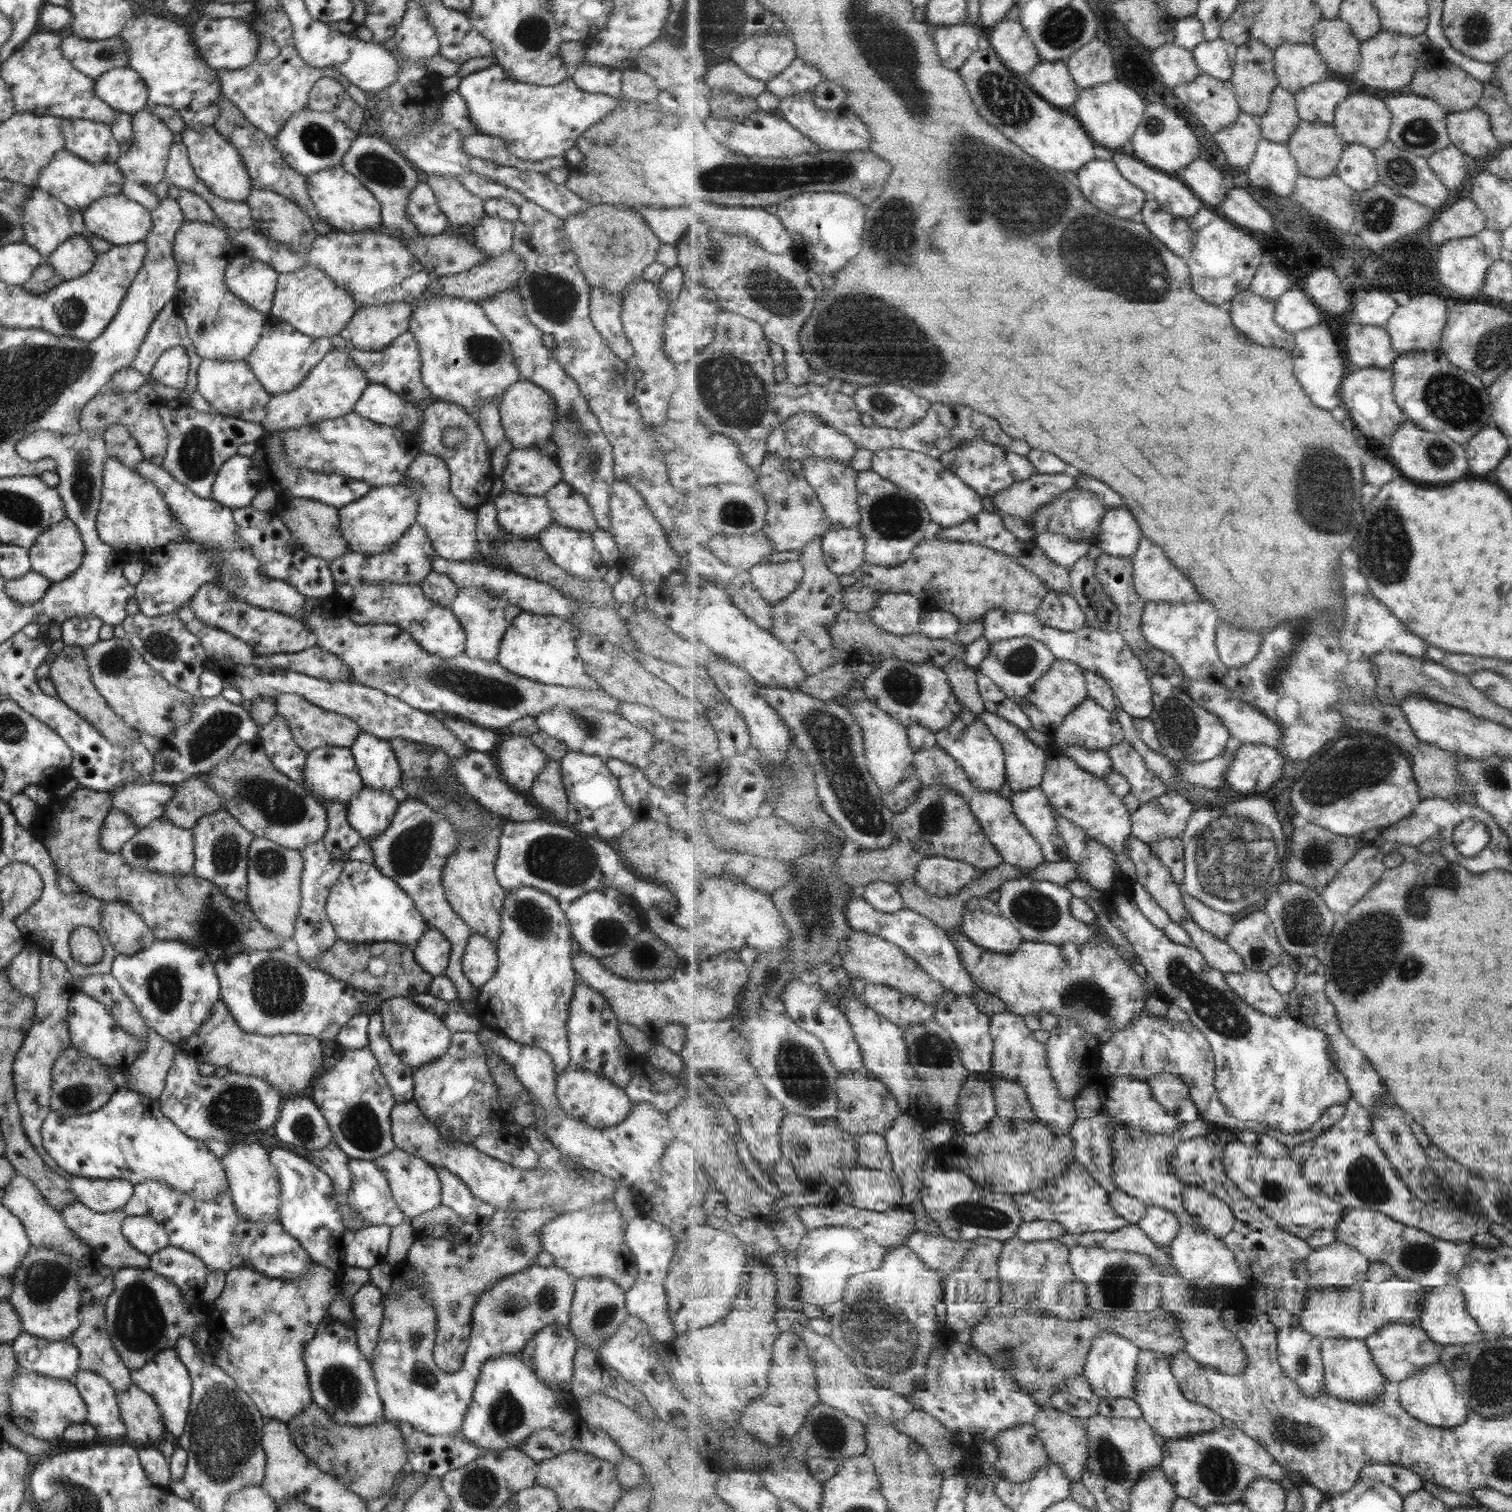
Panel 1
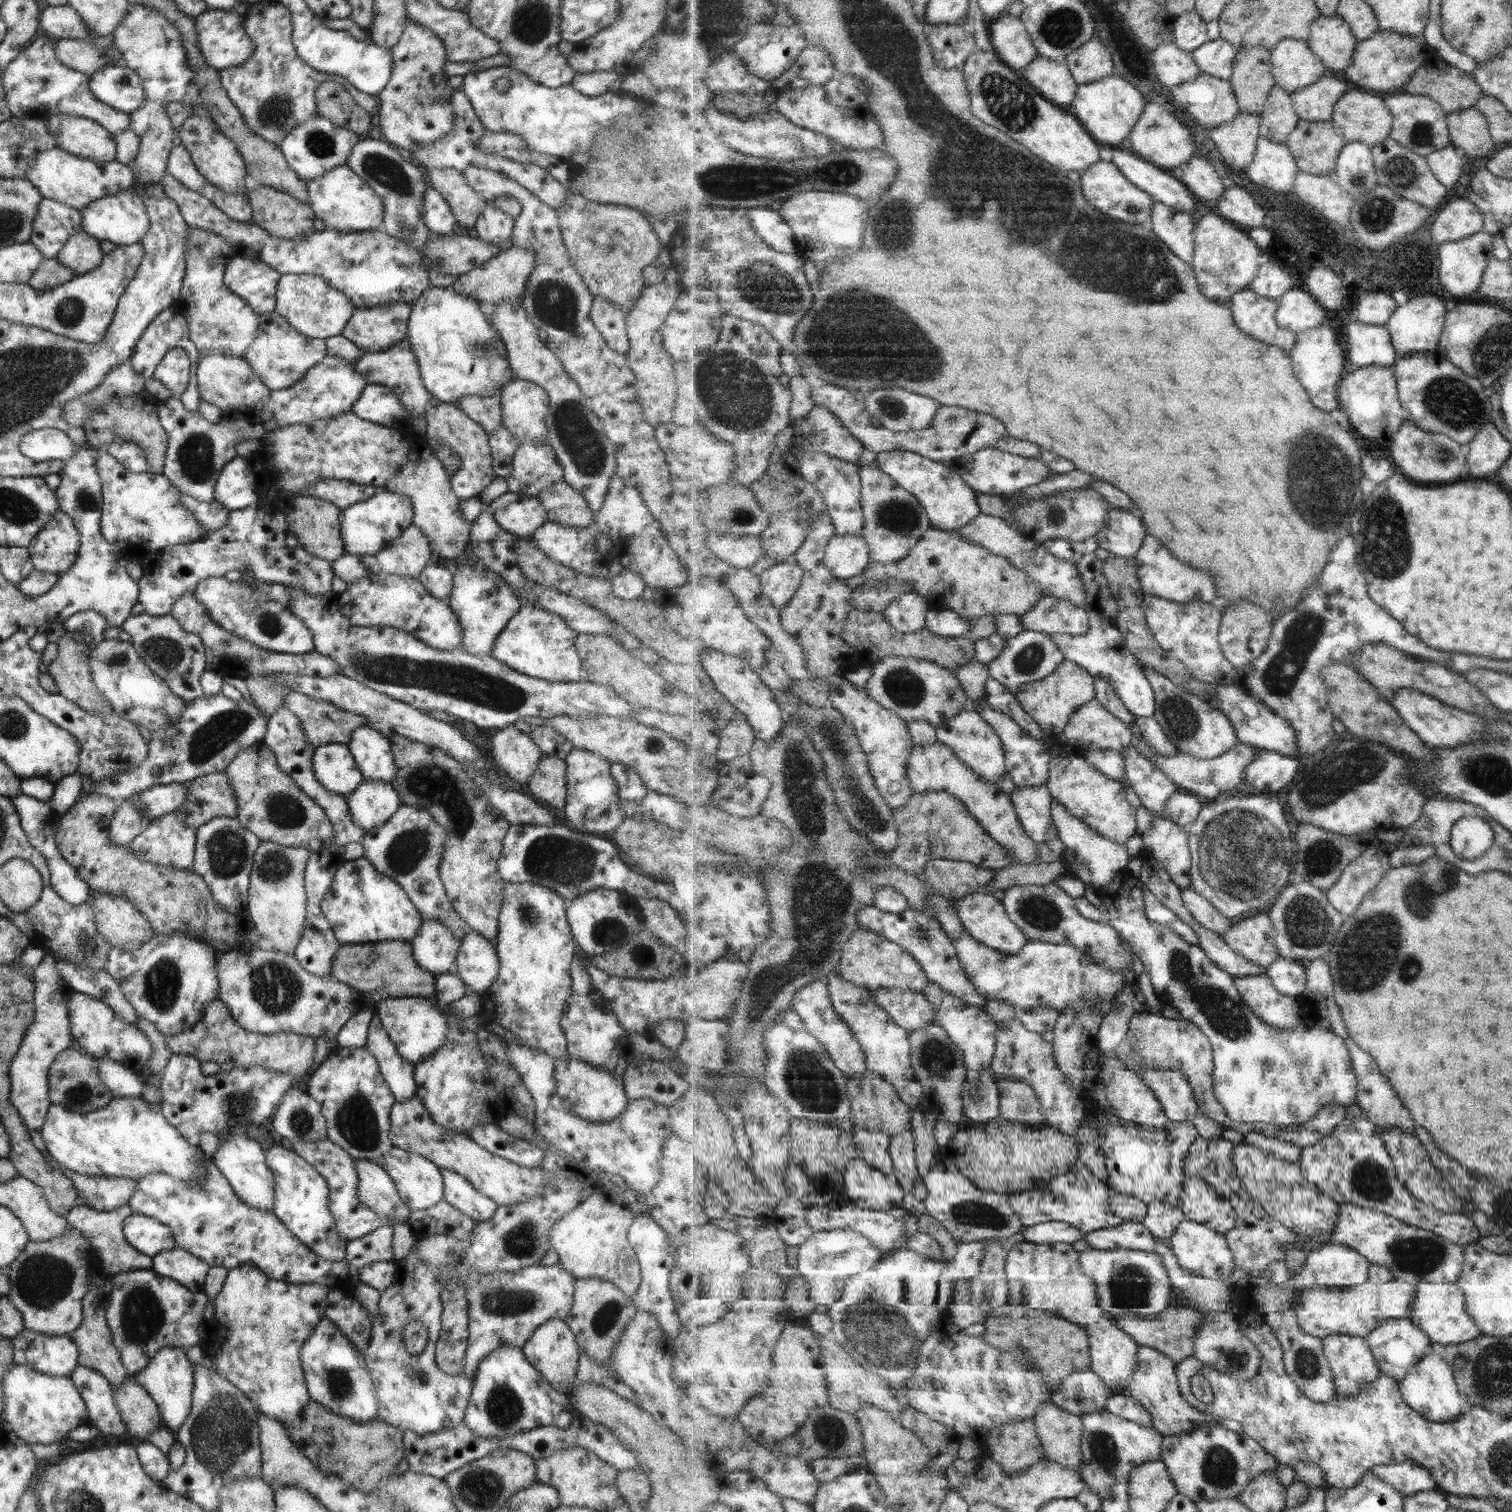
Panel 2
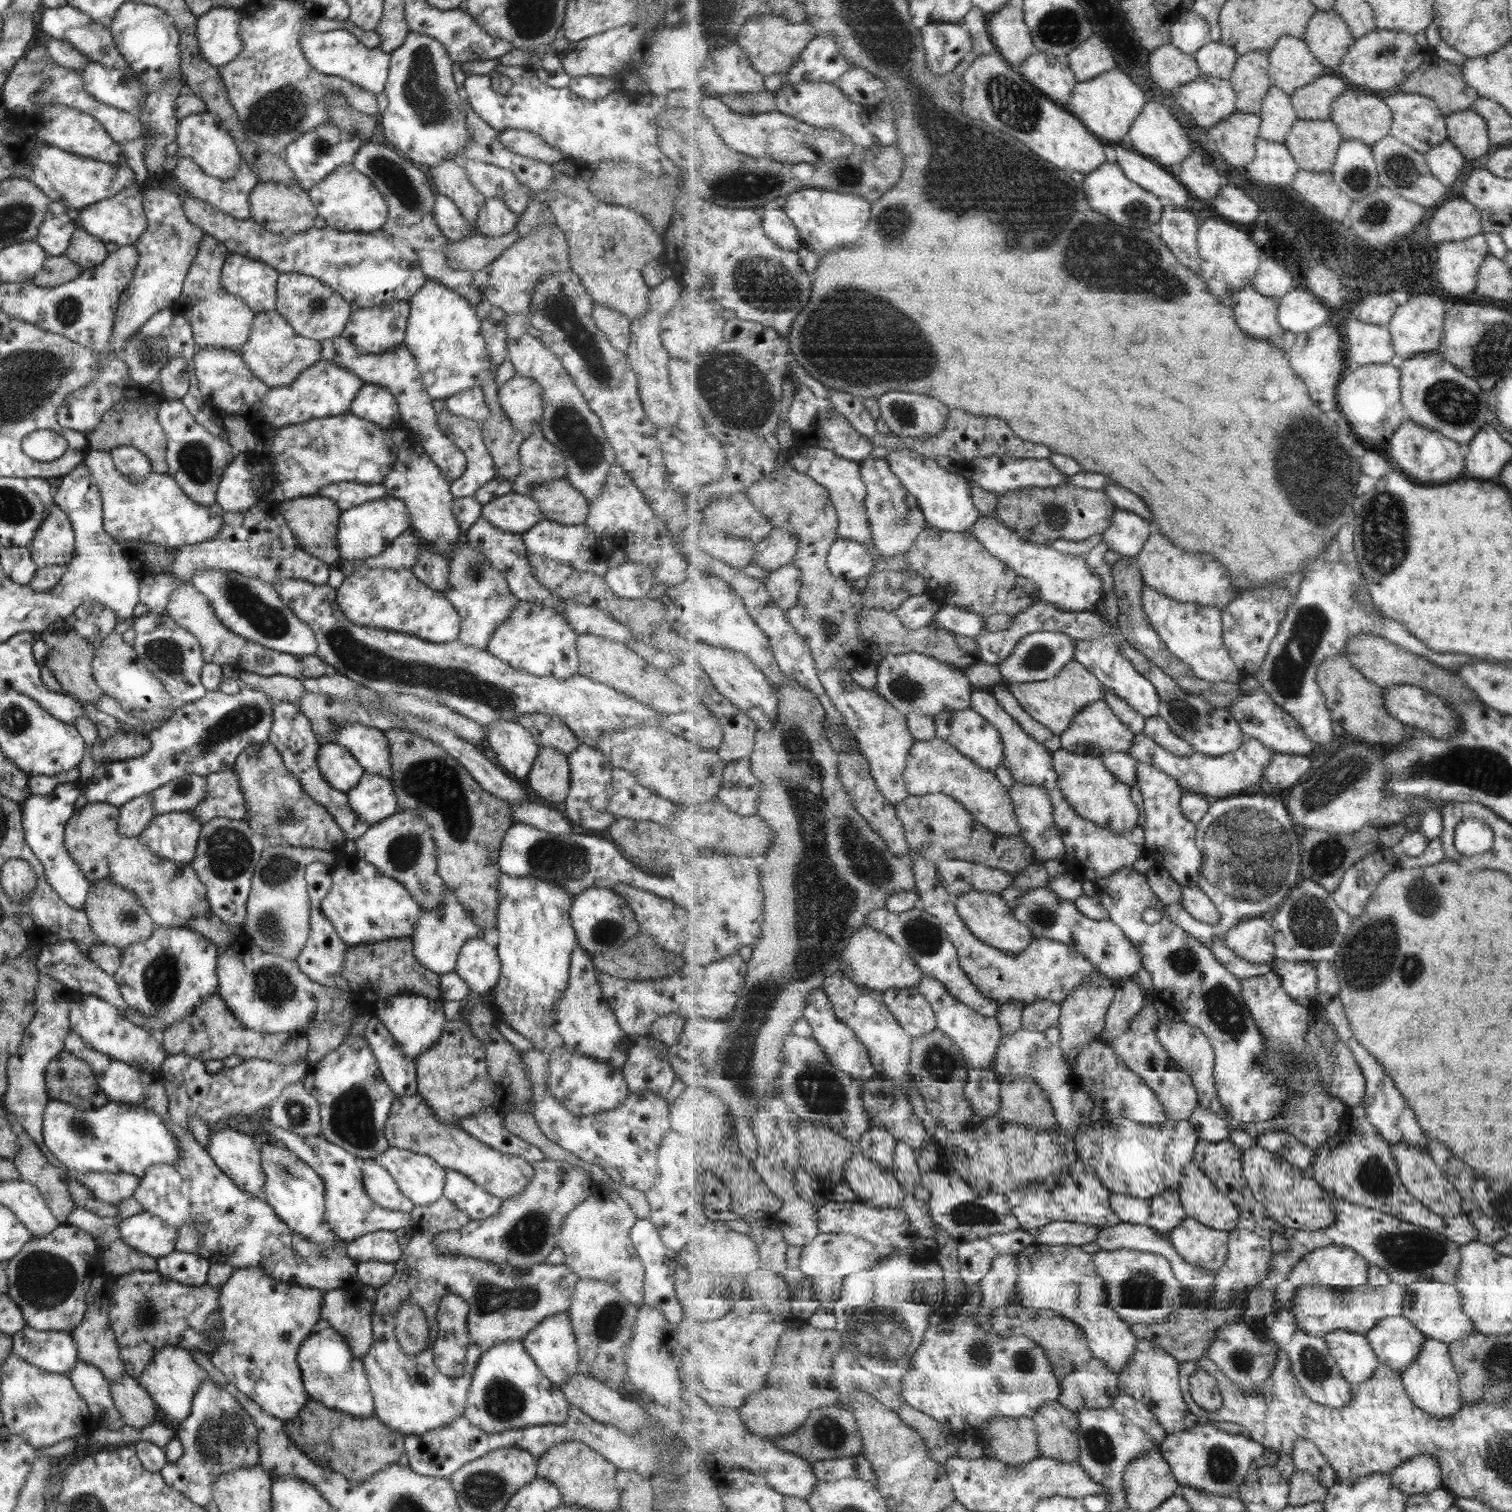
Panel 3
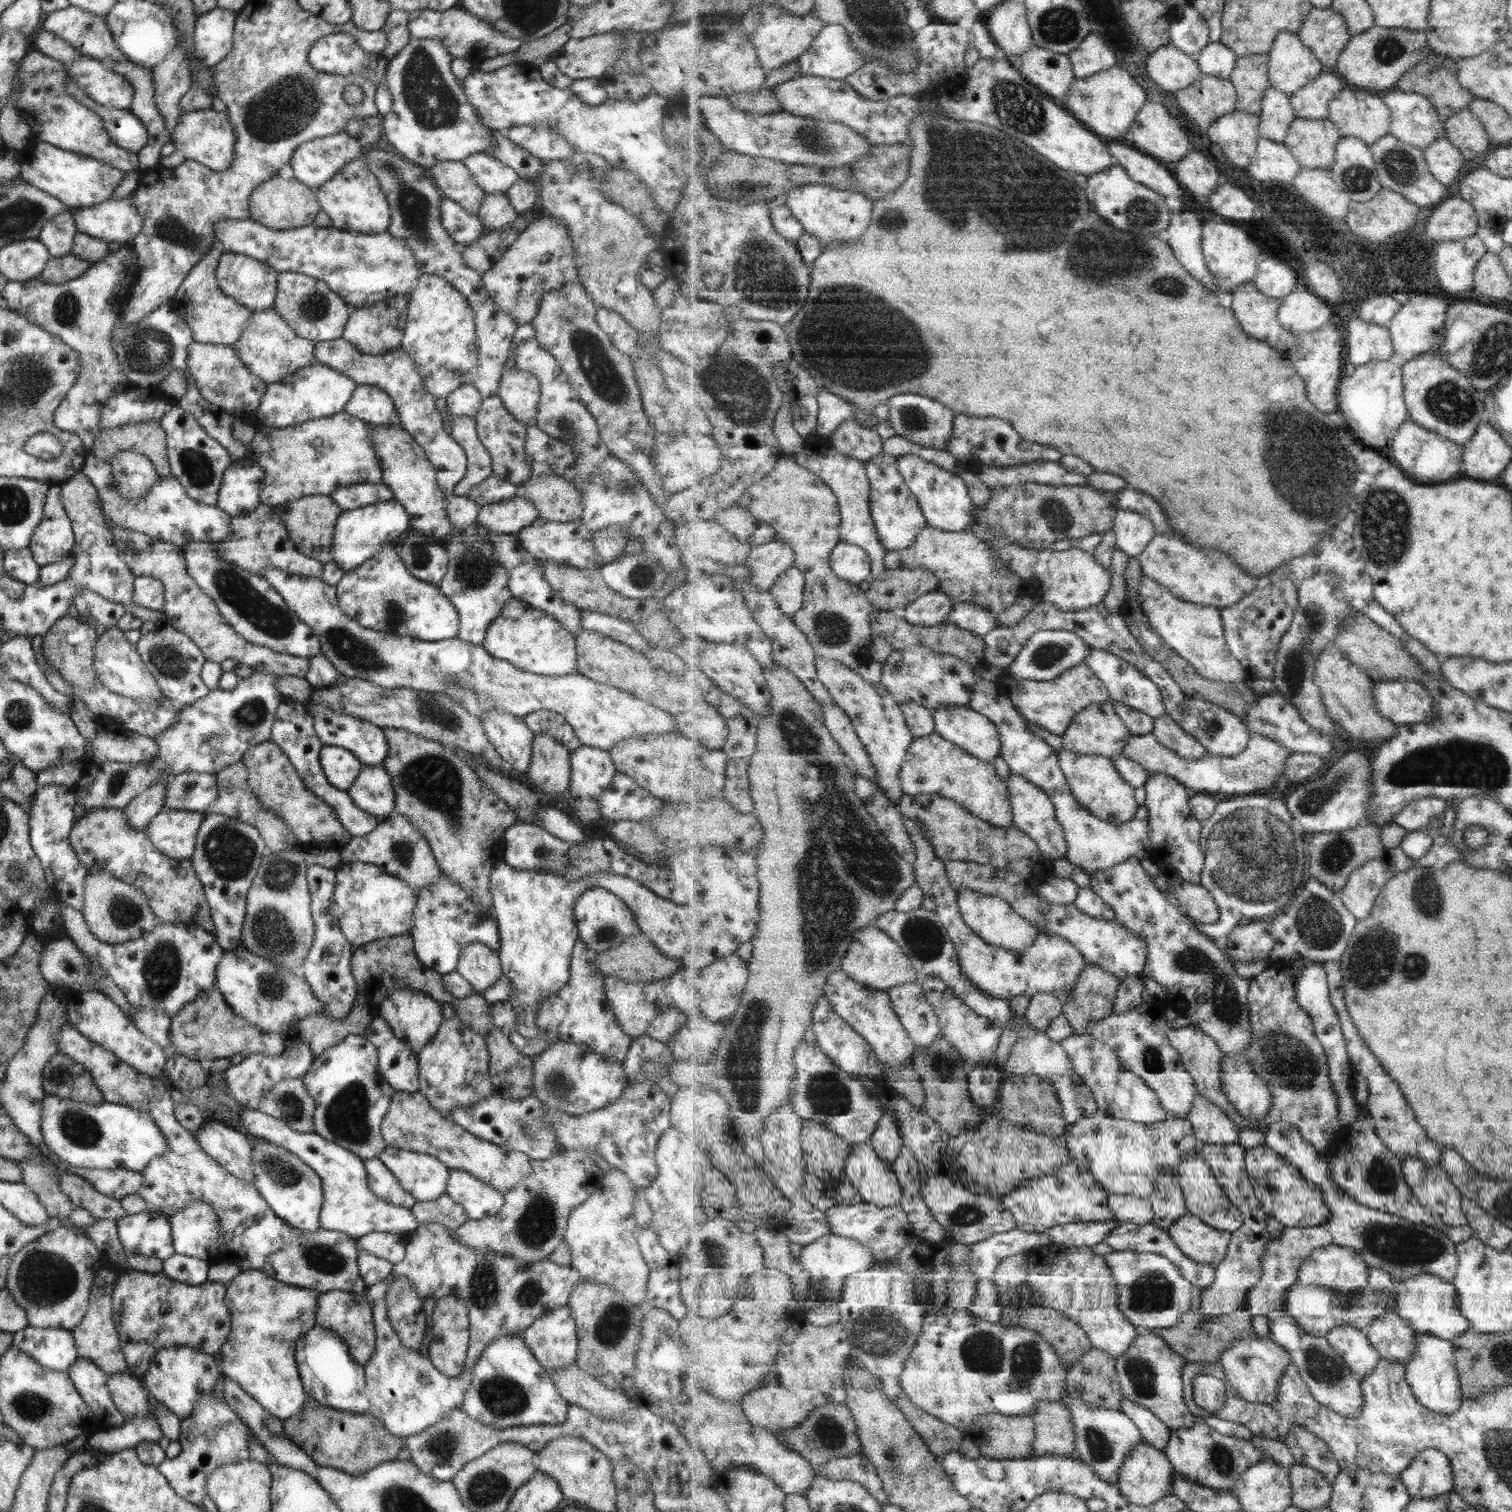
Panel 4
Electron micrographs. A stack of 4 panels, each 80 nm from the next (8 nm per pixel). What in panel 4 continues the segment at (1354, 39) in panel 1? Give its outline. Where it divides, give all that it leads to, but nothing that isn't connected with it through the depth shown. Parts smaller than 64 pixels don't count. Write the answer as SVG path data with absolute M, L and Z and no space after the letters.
M1314 7L1310 15L1306 18L1306 23L1302 30L1298 32L1300 39L1319 57L1323 64L1328 64L1329 69L1333 70L1338 64L1338 58L1342 51L1350 42L1351 33L1348 28L1346 17L1333 7Z

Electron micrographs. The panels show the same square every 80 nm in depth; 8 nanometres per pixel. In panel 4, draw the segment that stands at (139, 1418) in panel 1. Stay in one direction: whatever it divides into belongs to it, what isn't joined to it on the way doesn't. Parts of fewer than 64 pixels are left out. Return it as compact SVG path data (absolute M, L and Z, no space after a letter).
M127 1372L116 1373L106 1378L106 1385L115 1405L123 1415L123 1420L143 1418L149 1413L149 1400L141 1381Z

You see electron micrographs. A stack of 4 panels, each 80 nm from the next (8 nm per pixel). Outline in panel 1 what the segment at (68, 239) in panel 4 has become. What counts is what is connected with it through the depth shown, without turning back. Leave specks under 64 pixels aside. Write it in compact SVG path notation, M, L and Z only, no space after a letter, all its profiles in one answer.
M33 186L28 197L22 202L18 221L23 231L22 242L32 246L40 254L43 262L45 262L47 255L50 255L64 240L85 232L81 211L67 208L48 192L39 190L37 186Z

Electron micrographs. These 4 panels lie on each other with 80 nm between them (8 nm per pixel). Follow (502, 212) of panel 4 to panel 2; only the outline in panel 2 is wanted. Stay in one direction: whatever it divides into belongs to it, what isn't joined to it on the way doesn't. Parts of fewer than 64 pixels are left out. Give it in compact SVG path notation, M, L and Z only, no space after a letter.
M489 201L477 217L471 233L485 244L499 246L510 240L513 225L514 219L503 214Z

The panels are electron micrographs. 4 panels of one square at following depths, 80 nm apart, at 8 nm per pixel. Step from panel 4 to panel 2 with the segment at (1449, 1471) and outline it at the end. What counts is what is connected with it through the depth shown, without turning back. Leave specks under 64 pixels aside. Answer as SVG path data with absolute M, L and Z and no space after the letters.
M1411 1460L1374 1466L1371 1471L1379 1478L1394 1485L1405 1497L1416 1492L1436 1490L1439 1487L1428 1468L1414 1464Z

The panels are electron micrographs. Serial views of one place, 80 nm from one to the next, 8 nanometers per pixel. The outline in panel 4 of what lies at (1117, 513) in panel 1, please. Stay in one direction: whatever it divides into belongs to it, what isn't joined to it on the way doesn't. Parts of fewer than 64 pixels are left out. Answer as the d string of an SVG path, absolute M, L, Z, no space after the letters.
M1120 509L1112 530L1116 536L1117 549L1129 558L1142 555L1158 532L1154 521L1131 509Z

